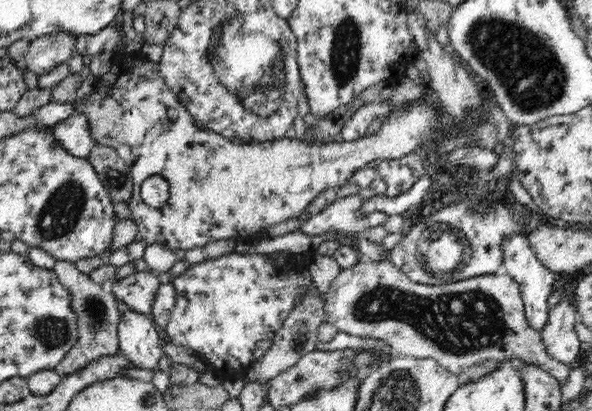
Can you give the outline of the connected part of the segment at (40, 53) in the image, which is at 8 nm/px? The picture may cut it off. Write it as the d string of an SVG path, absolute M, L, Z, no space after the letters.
M69 32L45 34L30 42L25 61L29 71L48 74L53 68L70 59L76 50L76 36Z

